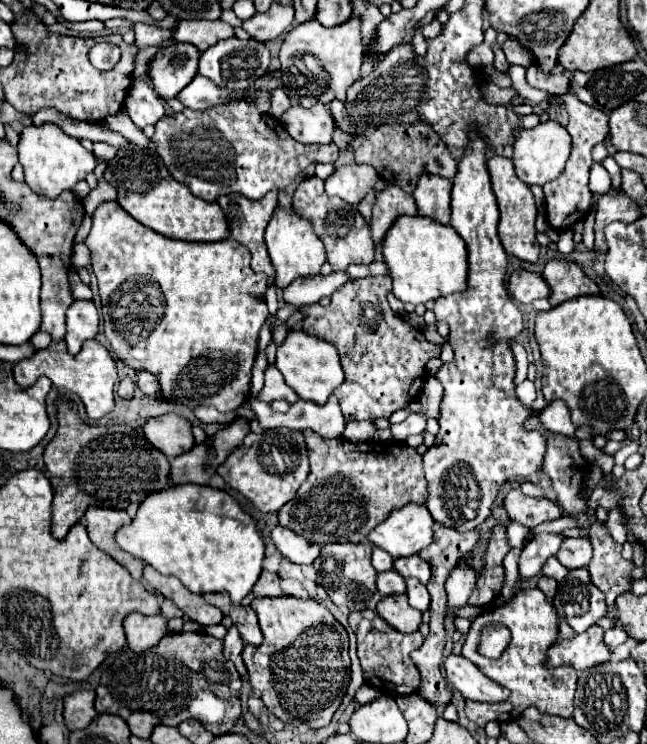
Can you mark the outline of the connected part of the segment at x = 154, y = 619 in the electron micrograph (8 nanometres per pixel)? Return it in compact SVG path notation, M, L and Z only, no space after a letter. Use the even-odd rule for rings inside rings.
M128 614L124 620L124 630L128 638L128 646L134 652L144 652L148 648L154 648L166 630L166 618L162 614L158 616L144 616L144 614Z

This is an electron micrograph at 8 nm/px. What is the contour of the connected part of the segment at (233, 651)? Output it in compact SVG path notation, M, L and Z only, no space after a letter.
M232 626L224 638L224 656L228 658L240 658L244 648L244 640L240 638L240 632L236 626Z

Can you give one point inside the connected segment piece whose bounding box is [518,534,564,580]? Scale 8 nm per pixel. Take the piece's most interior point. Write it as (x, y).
(542, 546)

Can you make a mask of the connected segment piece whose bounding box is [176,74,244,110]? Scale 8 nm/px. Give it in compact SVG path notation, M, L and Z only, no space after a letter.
M196 74L194 80L176 96L184 108L190 110L206 110L212 104L222 104L228 96L236 96L244 92L230 92L230 90L220 90L212 82L208 82L204 76Z

